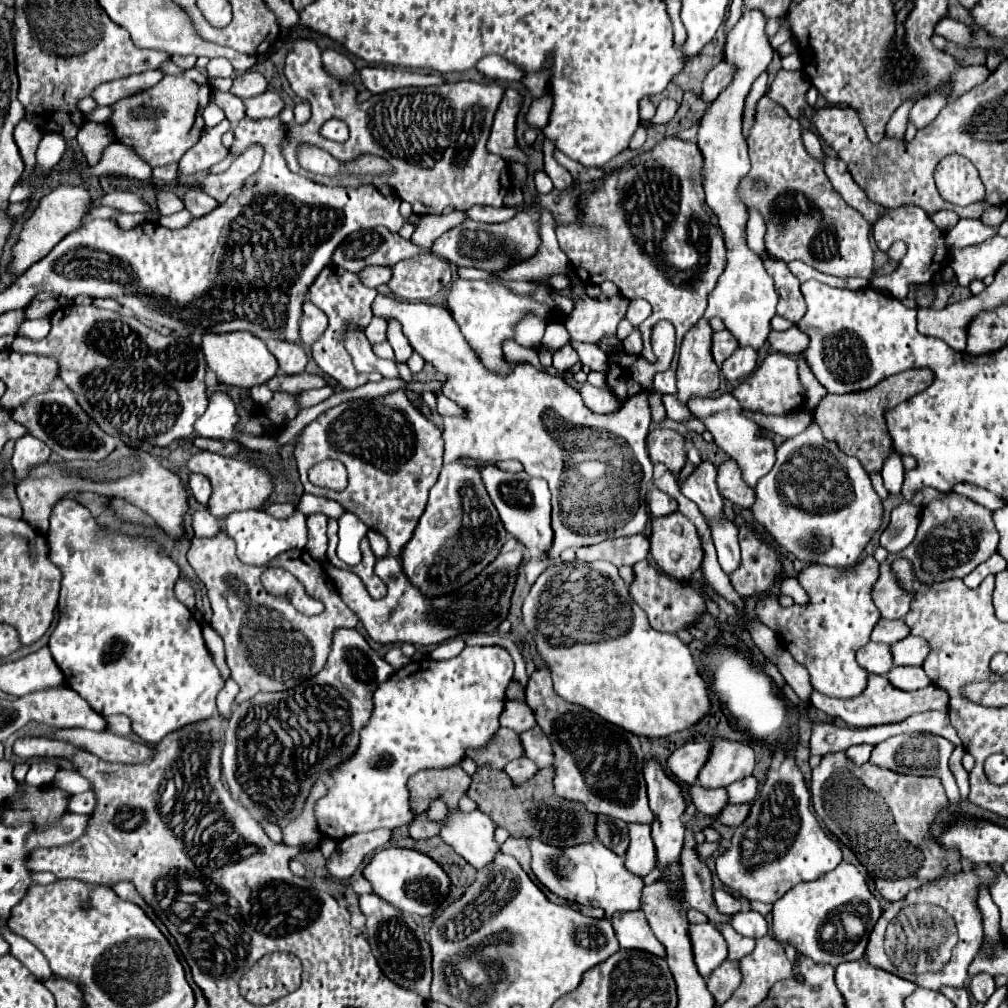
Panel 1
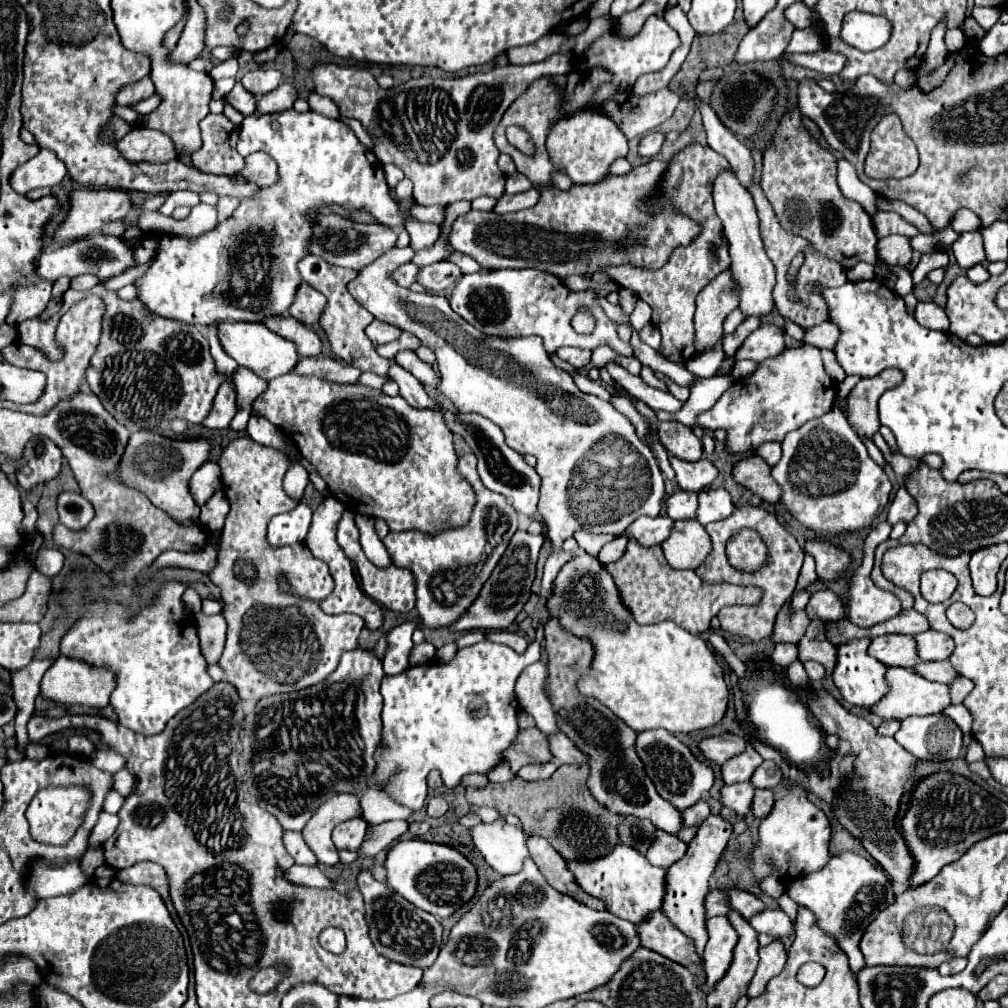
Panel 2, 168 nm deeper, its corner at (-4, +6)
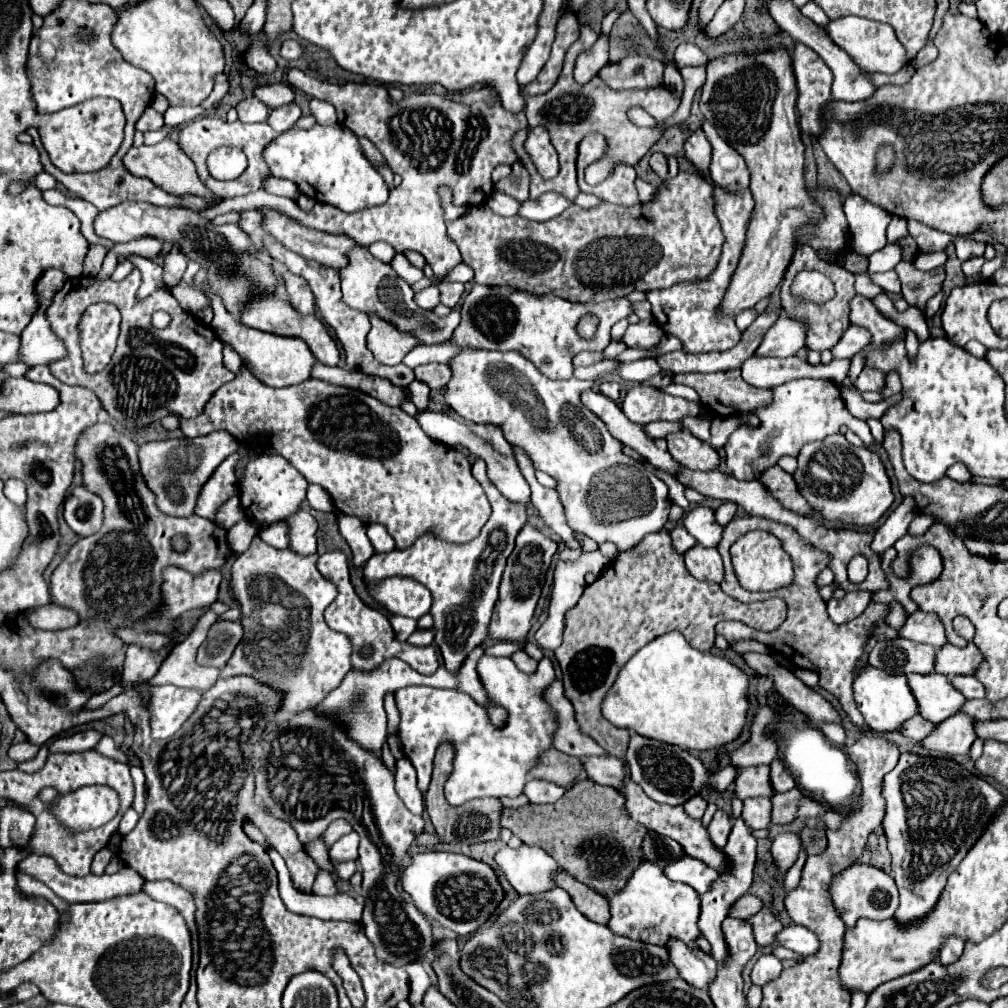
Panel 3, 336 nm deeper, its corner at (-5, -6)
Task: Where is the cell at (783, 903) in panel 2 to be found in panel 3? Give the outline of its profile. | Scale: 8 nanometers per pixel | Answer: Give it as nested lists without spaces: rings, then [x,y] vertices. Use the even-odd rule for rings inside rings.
[[[801,844],[801,850],[798,855],[798,858],[794,865],[788,870],[788,872],[785,875],[784,879],[784,886],[785,886],[785,891],[789,892],[792,890],[795,886],[798,885],[800,878],[801,878],[801,872],[804,867],[804,864],[807,859],[807,854],[804,850],[803,844]]]

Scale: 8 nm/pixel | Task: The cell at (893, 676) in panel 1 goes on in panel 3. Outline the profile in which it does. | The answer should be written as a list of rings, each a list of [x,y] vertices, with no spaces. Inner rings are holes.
[[[954,676],[950,678],[950,684],[966,698],[984,698],[984,686],[974,676]]]

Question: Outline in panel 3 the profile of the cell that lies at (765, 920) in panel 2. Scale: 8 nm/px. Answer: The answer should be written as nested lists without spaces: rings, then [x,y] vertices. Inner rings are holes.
[[[790,924],[784,926],[778,934],[776,934],[776,944],[784,946],[800,956],[810,956],[818,950],[818,938],[812,930],[798,926],[798,924]]]

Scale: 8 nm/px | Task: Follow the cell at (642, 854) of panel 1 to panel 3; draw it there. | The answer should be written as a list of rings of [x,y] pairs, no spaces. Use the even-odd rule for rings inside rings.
[[[682,856],[676,862],[668,864],[664,868],[664,874],[666,874],[666,878],[670,878],[674,882],[684,882],[684,884],[692,886],[698,894],[704,894],[718,876],[718,872],[714,868],[710,868],[708,864],[704,864],[696,858],[690,858],[690,856]]]

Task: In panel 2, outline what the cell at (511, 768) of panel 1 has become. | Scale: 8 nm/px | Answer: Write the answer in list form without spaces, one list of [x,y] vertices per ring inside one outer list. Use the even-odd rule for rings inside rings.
[[[547,762],[547,764],[529,764],[529,766],[523,766],[517,776],[527,780],[527,782],[537,782],[537,780],[547,780],[551,778],[551,774],[557,770],[557,766],[553,762]]]

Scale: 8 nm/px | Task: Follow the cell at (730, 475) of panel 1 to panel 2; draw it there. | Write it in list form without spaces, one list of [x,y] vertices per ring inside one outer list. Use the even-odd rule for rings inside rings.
[[[753,454],[737,462],[733,468],[733,476],[739,484],[749,488],[753,494],[761,496],[765,502],[769,504],[779,502],[779,496],[781,496],[779,484],[775,484],[771,476],[771,466],[767,466],[767,462],[763,462],[761,456]]]

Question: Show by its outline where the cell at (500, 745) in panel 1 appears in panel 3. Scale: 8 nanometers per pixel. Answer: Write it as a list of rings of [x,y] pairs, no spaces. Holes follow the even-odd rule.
[[[548,748],[546,752],[540,754],[538,764],[528,772],[528,778],[548,780],[566,788],[580,776],[580,772],[582,772],[582,764],[578,758]]]

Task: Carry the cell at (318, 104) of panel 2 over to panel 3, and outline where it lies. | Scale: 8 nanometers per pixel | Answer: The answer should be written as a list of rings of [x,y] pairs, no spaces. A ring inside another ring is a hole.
[[[312,98],[312,100],[310,100],[310,110],[312,110],[312,116],[314,116],[320,124],[326,124],[326,126],[334,126],[334,124],[336,124],[336,110],[334,110],[328,102]]]

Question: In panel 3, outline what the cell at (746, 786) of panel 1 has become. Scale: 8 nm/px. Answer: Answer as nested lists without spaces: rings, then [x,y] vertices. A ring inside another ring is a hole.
[[[774,760],[774,762],[770,764],[770,782],[772,782],[774,794],[788,792],[788,790],[792,790],[792,788],[796,786],[794,780],[792,780],[792,776],[790,776],[790,772],[782,766],[780,760]]]

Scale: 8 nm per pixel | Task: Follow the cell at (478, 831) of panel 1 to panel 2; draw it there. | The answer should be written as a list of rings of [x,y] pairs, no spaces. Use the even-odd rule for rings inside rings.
[[[505,820],[493,824],[479,824],[471,830],[475,848],[483,854],[485,862],[499,874],[515,874],[529,858],[527,834],[521,826],[509,826]]]

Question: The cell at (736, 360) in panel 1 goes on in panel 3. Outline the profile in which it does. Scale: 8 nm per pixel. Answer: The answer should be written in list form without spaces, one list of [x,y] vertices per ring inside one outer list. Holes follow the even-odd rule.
[[[780,316],[776,324],[762,338],[756,356],[772,356],[772,358],[788,358],[794,356],[800,348],[804,348],[804,332],[806,326],[800,320],[792,320],[788,316]]]

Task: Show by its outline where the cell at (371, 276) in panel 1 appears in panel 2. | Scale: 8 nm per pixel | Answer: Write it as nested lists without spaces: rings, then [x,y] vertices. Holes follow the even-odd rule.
[[[405,264],[405,266],[401,266],[399,270],[395,270],[393,272],[393,278],[395,278],[395,282],[399,284],[399,286],[405,286],[405,288],[409,288],[413,282],[417,282],[415,280],[415,276],[419,274],[419,268],[415,266],[415,264]]]

